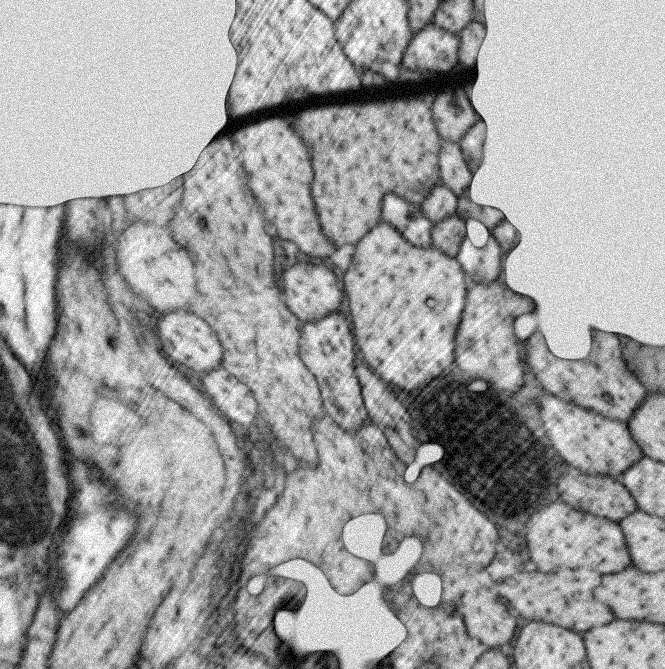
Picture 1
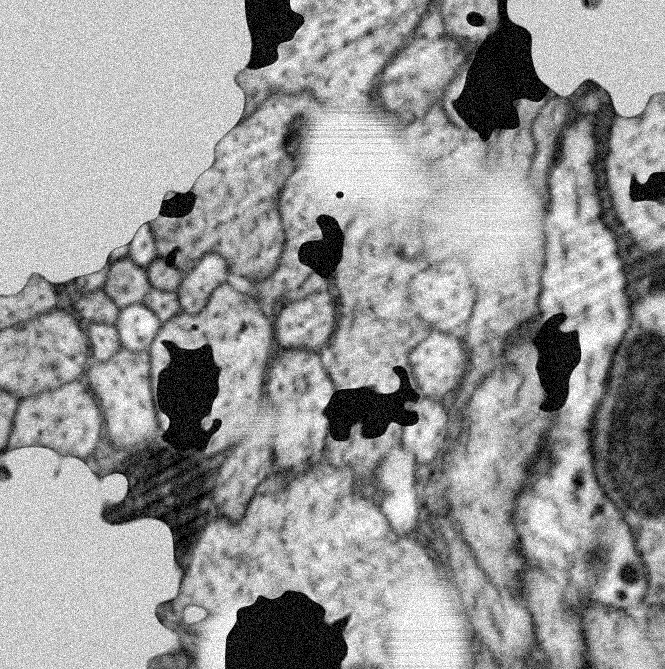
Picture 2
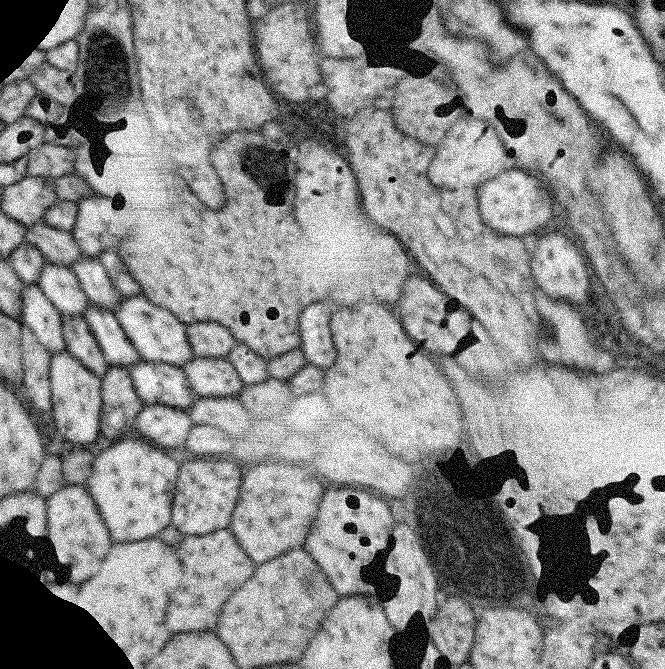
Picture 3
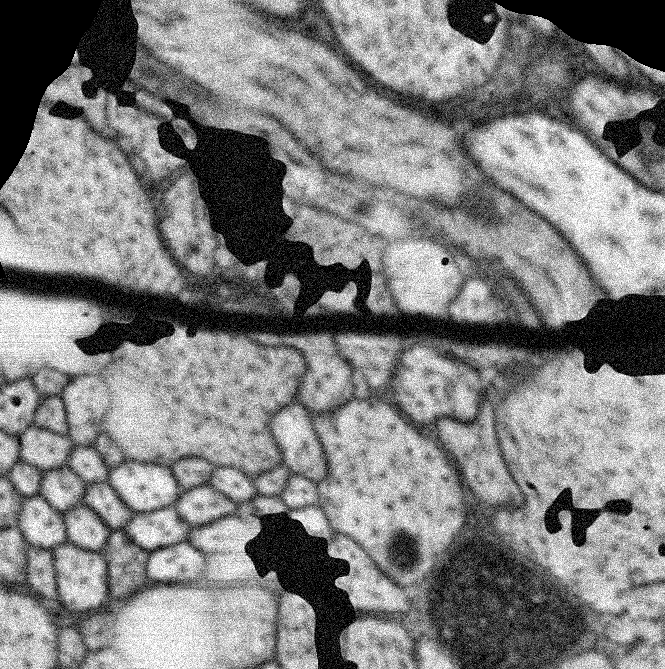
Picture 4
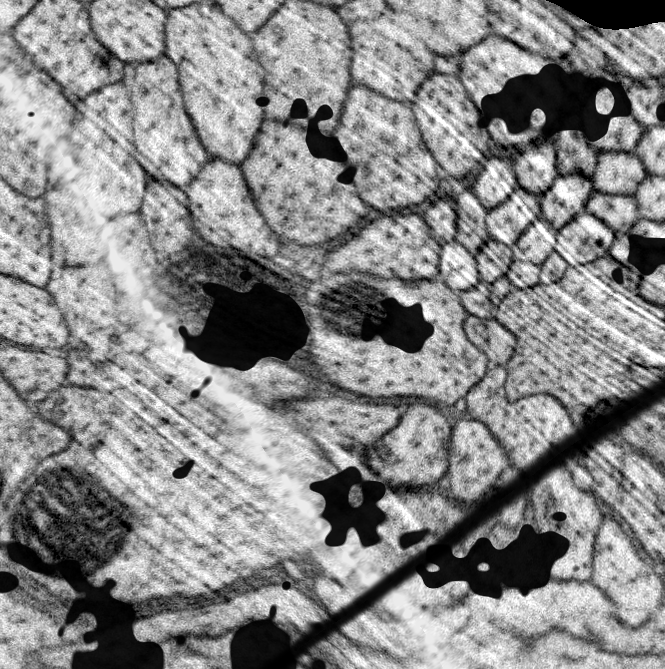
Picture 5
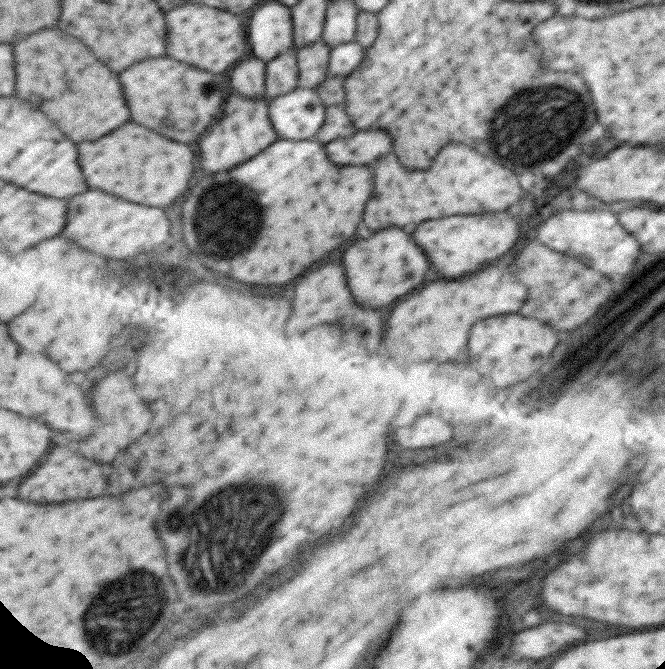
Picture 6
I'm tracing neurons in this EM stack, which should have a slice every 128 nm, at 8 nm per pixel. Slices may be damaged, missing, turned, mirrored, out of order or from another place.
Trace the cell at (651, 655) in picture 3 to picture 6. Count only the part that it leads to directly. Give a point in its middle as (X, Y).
(64, 473)

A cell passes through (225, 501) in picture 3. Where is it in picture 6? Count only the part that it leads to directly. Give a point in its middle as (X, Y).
(210, 40)

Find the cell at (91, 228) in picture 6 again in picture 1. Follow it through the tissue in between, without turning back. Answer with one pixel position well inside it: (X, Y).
(594, 446)

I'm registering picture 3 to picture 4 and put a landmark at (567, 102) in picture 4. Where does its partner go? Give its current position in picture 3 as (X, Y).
(661, 24)

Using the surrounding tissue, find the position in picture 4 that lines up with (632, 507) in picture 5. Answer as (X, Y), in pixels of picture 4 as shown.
(187, 221)

